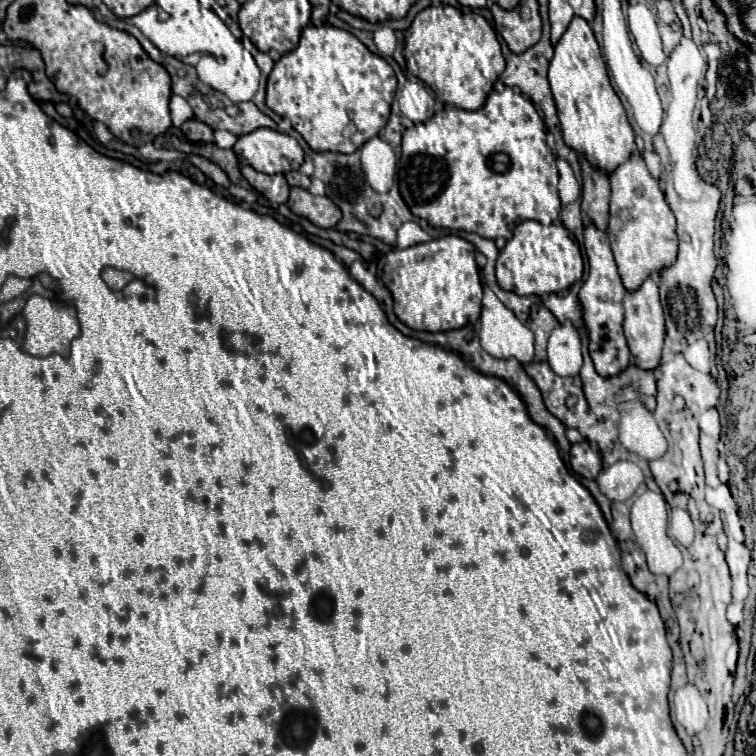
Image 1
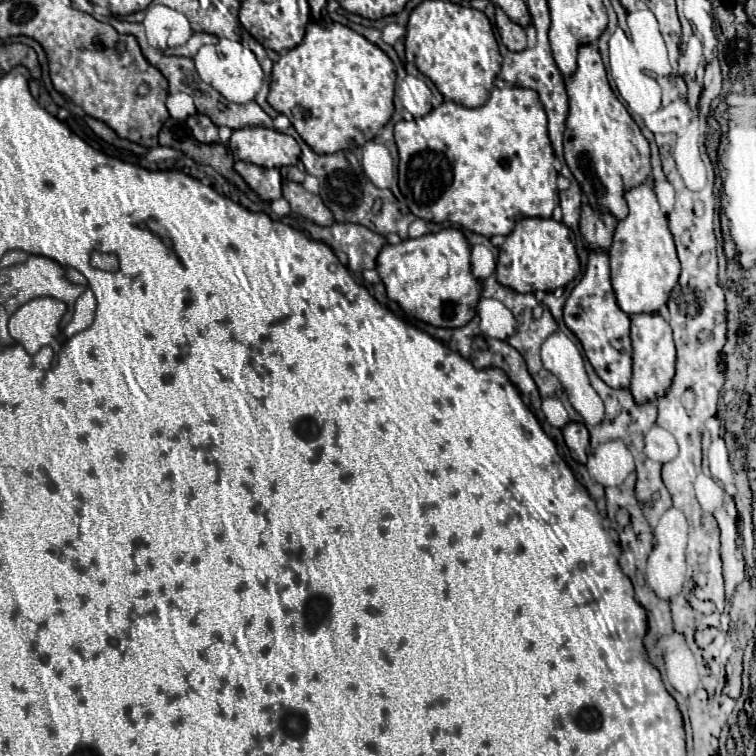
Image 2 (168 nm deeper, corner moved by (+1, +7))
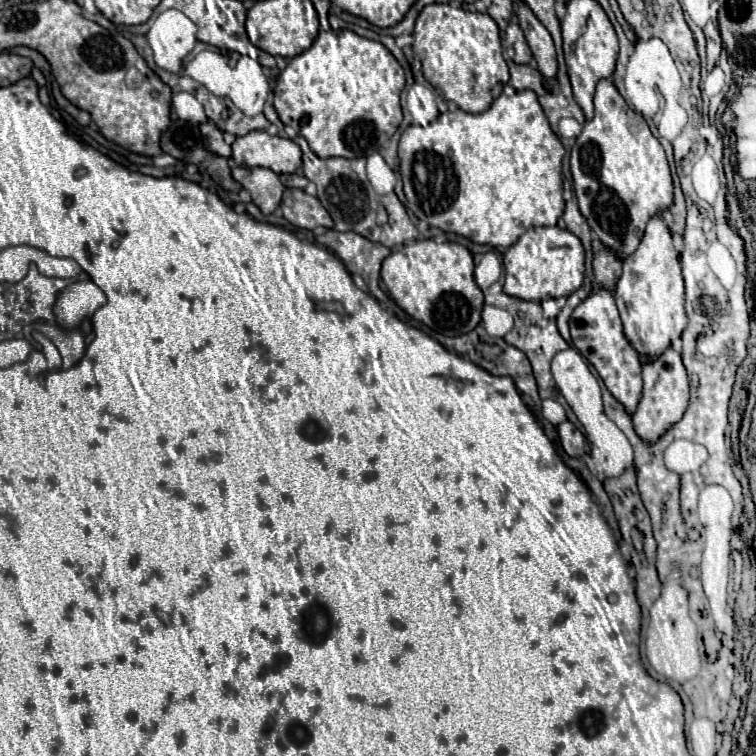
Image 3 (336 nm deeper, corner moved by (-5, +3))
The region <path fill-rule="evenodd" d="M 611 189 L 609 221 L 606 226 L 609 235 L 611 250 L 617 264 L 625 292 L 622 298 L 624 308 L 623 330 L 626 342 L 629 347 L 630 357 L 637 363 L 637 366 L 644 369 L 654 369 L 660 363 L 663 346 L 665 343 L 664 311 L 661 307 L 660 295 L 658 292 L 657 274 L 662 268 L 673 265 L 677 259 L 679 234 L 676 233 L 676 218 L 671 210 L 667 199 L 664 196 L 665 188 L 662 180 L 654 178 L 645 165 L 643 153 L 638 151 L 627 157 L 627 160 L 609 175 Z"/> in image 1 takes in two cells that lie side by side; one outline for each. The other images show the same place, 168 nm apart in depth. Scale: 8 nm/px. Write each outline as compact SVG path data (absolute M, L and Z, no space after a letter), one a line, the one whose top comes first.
M638 151L627 157L627 160L609 175L611 189L609 221L606 226L611 250L617 264L623 286L628 291L635 290L649 275L657 276L662 268L673 265L677 259L679 234L676 233L676 218L664 196L662 180L654 178L645 165L643 153Z
M649 275L635 290L625 292L622 298L624 308L623 330L629 347L630 357L637 366L644 369L654 369L660 363L665 343L664 311L661 307L658 292L657 276Z

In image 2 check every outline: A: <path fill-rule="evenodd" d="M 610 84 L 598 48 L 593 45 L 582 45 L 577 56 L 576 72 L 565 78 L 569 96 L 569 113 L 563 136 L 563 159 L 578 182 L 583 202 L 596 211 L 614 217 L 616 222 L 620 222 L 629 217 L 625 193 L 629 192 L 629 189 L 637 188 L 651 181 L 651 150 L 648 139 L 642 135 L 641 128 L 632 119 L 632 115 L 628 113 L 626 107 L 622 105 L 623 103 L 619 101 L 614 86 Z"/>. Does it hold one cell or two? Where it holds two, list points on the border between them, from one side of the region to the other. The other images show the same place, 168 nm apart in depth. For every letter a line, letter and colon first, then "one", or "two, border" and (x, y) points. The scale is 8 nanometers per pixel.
A: one

